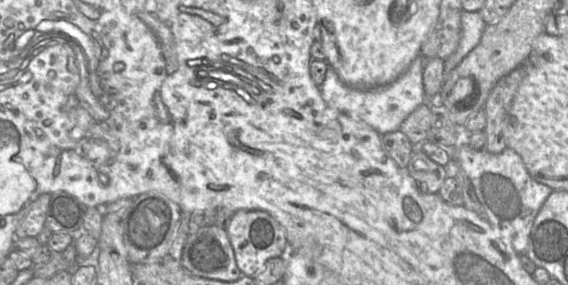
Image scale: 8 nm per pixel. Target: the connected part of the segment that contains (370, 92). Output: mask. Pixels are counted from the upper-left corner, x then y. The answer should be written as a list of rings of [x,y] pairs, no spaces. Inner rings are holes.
[[[418,55],[399,78],[389,84],[370,88],[352,87],[345,84],[334,68],[328,66],[325,79],[319,87],[320,93],[328,106],[368,124],[380,135],[394,132],[400,129],[402,122],[418,106],[429,102],[423,86],[425,61],[422,55]]]

